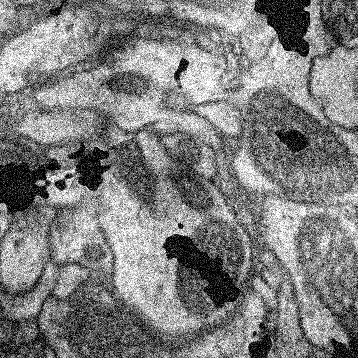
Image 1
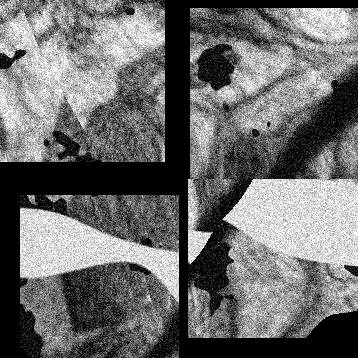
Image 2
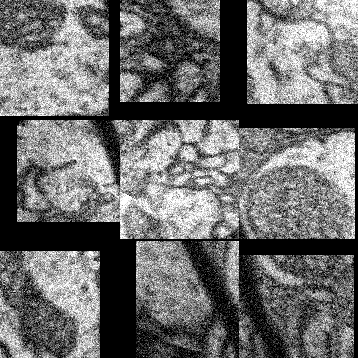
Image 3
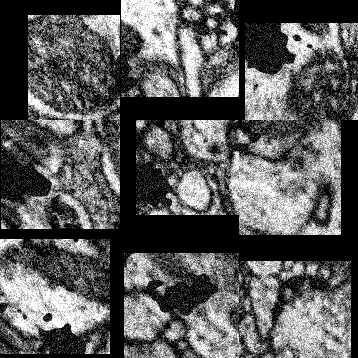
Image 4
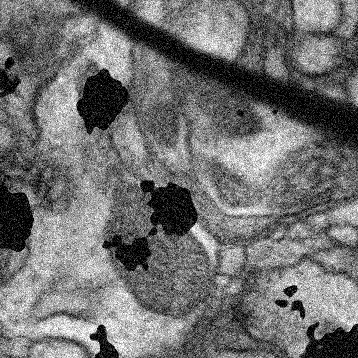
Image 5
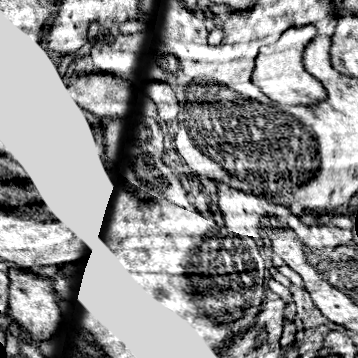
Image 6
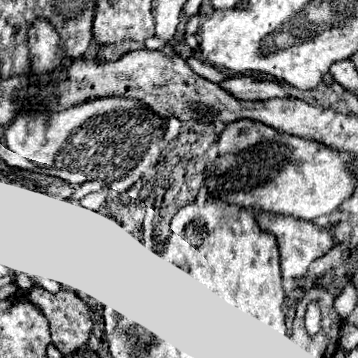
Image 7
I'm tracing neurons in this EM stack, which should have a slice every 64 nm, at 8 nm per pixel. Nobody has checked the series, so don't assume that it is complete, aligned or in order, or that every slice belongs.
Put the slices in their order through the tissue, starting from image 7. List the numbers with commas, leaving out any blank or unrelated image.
7, 3, 4, 5, 2, 6, 1

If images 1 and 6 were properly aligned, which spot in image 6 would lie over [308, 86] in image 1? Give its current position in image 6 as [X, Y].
[251, 72]

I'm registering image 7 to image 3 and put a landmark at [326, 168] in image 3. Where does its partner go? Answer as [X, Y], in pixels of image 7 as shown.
[49, 147]

